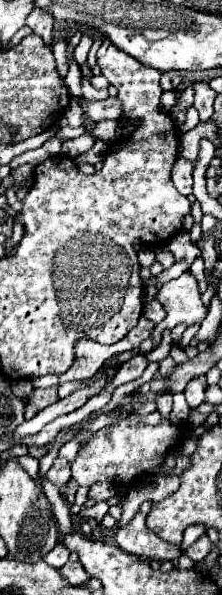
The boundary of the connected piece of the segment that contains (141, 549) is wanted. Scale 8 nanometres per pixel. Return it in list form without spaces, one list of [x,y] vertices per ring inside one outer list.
[[[137,513],[125,527],[117,529],[115,541],[129,553],[153,557],[157,561],[175,561],[181,555],[179,547],[163,541],[161,537],[151,533],[151,529],[147,529],[145,515],[141,513]]]

